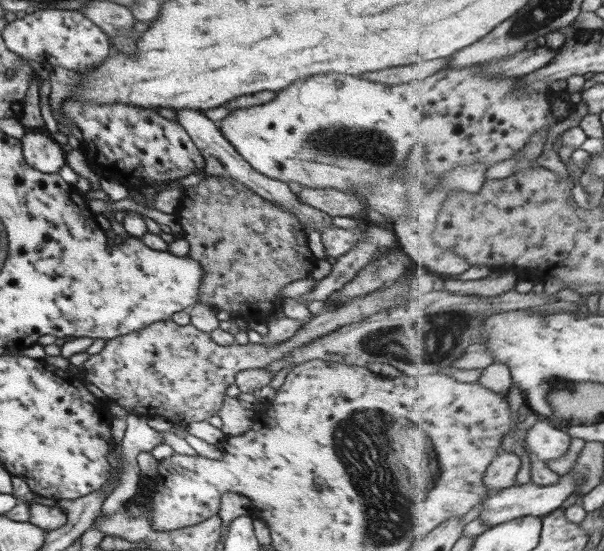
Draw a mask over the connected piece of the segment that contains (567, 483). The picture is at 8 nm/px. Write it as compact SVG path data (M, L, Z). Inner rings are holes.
M573 471L561 476L560 482L548 487L541 487L541 485L535 485L532 481L526 485L519 485L501 491L493 491L485 501L484 510L481 513L481 520L489 524L490 527L499 525L500 523L507 523L517 519L518 517L525 516L537 516L544 517L557 511L563 501L569 499L571 495L577 492L579 485L577 485L577 476Z

